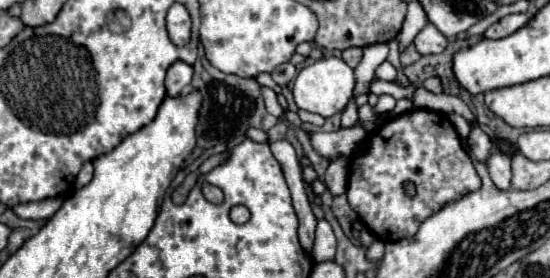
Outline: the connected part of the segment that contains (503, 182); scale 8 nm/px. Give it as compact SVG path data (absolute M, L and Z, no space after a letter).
M494 151L492 159L488 159L486 167L490 171L490 177L492 177L494 185L500 191L510 191L512 189L512 165L510 165L508 155L504 155L500 151Z

